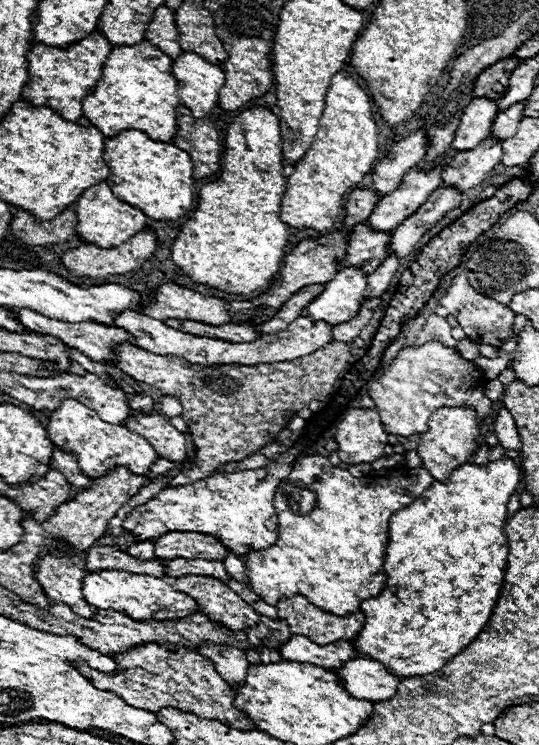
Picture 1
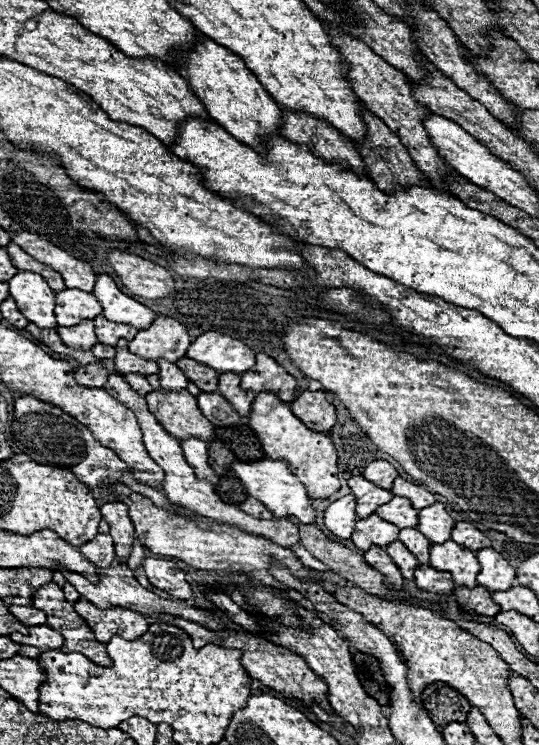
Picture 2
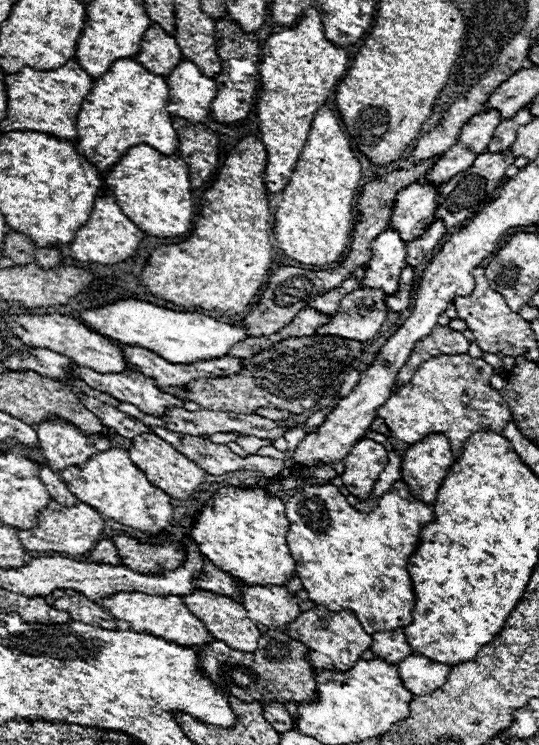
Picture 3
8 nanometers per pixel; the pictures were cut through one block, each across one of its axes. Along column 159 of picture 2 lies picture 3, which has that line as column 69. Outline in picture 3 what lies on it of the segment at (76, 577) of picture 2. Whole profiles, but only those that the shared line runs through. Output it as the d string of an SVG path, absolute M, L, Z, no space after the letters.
M82 594L56 598L52 606L58 608L58 610L66 610L74 622L86 622L90 626L100 626L100 628L106 628L106 630L116 630L114 616L110 616L100 604L88 600Z

